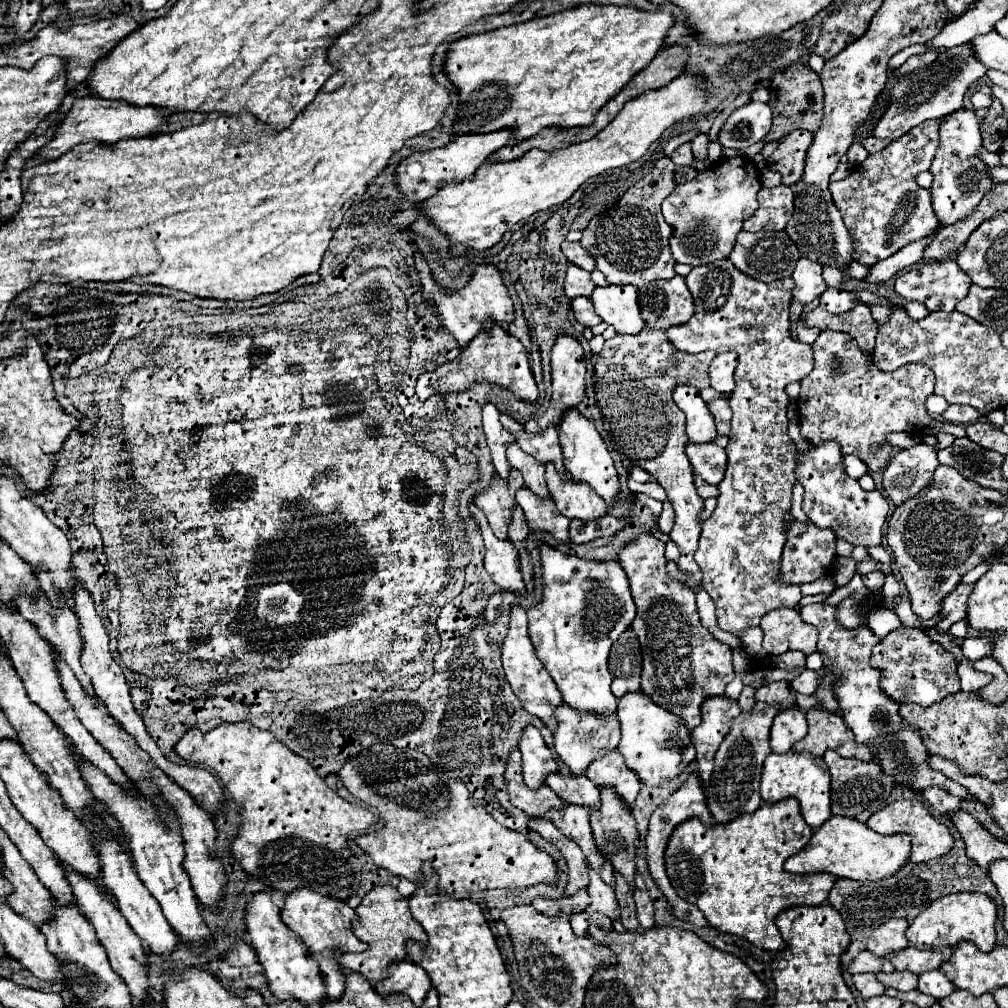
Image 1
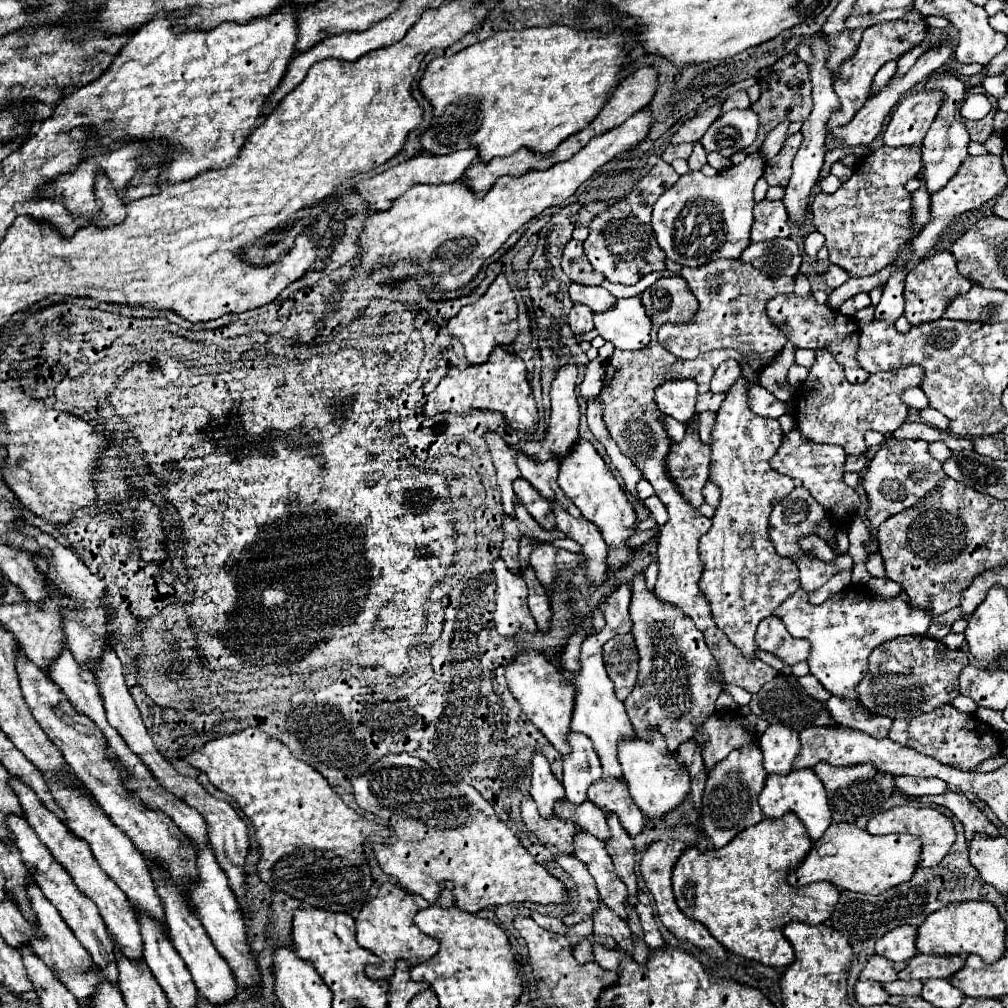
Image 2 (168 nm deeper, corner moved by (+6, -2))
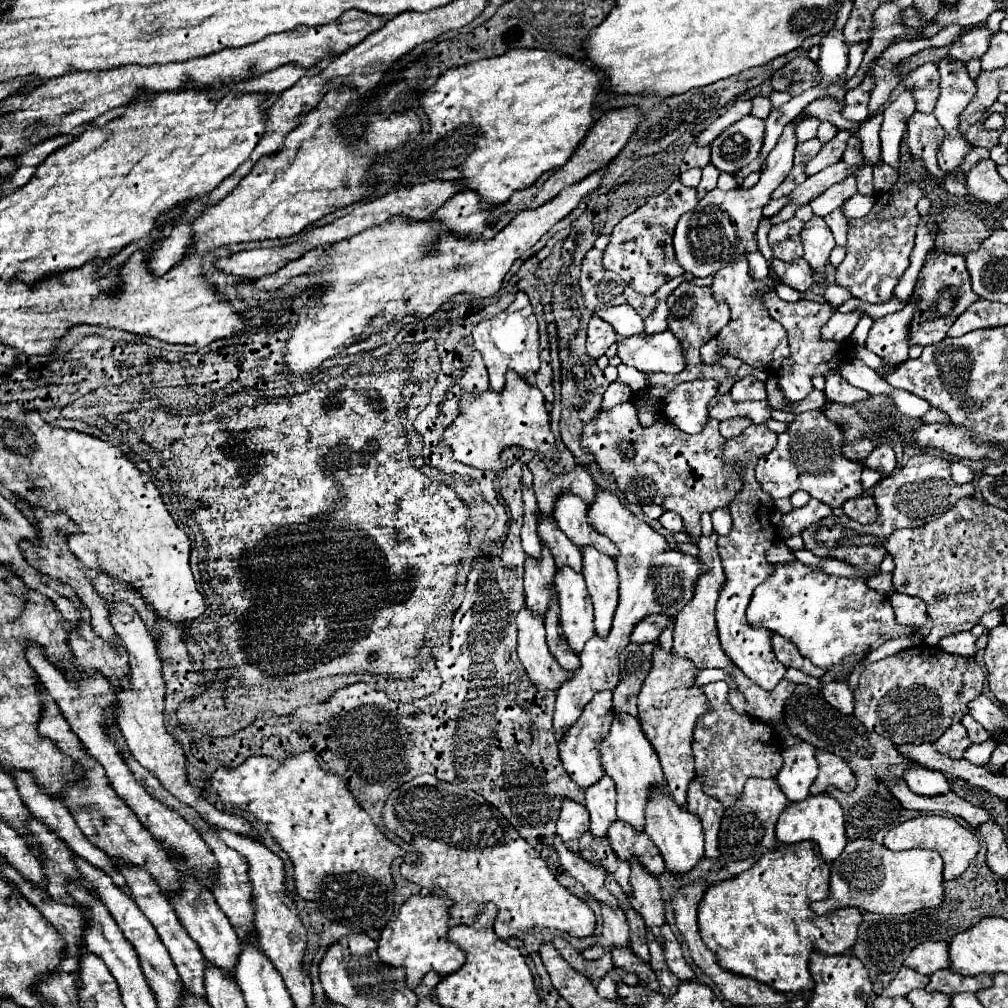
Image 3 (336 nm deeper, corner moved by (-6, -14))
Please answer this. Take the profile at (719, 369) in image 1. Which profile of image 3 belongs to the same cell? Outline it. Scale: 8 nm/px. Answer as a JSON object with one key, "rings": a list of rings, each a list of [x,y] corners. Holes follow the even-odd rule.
{"rings":[[[746,376],[742,380],[738,380],[732,390],[730,396],[734,402],[744,402],[744,400],[766,400],[766,386],[762,382],[758,382],[754,376]]]}

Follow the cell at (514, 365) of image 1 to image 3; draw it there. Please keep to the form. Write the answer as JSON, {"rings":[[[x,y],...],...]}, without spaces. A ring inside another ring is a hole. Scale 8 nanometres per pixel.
{"rings":[[[514,370],[506,372],[506,384],[500,392],[486,390],[484,394],[462,396],[456,420],[444,430],[444,442],[452,448],[456,460],[484,470],[500,470],[500,452],[512,444],[538,450],[552,460],[558,460],[560,456],[550,430],[550,416],[542,392],[536,386],[530,386]]]}

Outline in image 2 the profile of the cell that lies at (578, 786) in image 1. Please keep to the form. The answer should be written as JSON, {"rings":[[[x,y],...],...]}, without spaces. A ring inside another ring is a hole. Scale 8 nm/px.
{"rings":[[[556,802],[556,814],[562,820],[574,822],[580,830],[600,838],[602,842],[610,840],[610,830],[606,824],[606,814],[600,814],[592,802],[584,802],[584,806],[572,806],[570,802]]]}

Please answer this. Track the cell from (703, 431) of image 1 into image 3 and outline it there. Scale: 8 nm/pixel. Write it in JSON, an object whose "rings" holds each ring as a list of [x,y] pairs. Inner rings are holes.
{"rings":[[[716,380],[680,384],[664,398],[664,416],[682,432],[698,434],[708,422],[708,402],[718,390]]]}

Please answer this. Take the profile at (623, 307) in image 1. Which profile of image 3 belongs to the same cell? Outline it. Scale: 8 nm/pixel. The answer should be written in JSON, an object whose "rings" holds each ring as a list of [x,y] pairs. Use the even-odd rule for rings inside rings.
{"rings":[[[670,330],[656,334],[634,334],[632,338],[620,338],[618,356],[624,364],[638,368],[640,372],[680,372],[684,370],[682,348]]]}

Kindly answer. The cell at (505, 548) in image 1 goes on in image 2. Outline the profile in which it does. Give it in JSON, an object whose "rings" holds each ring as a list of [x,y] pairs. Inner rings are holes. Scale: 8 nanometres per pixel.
{"rings":[[[502,558],[494,562],[496,576],[496,630],[504,638],[514,638],[520,632],[536,632],[536,622],[528,610],[528,588],[522,576],[512,574]]]}

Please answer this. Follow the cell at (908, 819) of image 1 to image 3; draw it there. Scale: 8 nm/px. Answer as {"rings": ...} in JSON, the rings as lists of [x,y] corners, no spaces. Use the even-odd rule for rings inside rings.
{"rings":[[[918,816],[918,818],[906,820],[904,824],[892,828],[884,836],[884,846],[890,850],[910,850],[910,848],[936,850],[944,860],[944,880],[958,878],[968,868],[968,864],[976,858],[976,852],[980,848],[978,838],[974,836],[972,830],[960,826],[956,820],[946,816]]]}

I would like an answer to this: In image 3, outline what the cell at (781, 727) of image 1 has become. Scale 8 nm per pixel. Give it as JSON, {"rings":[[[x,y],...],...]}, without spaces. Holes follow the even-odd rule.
{"rings":[[[798,742],[796,746],[784,746],[782,758],[784,764],[776,776],[780,790],[788,800],[798,802],[804,800],[810,792],[810,784],[818,774],[818,762],[814,758],[814,748],[808,742]]]}

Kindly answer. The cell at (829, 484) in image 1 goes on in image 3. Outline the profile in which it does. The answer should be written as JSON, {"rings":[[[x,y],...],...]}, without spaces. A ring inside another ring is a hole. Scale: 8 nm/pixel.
{"rings":[[[822,410],[802,412],[788,424],[788,430],[778,436],[776,448],[758,460],[756,480],[762,484],[764,492],[774,498],[774,504],[782,514],[790,502],[790,494],[796,490],[806,490],[812,498],[828,504],[830,508],[842,508],[846,500],[862,496],[860,474],[864,468],[860,462],[844,458],[840,454],[840,444],[840,428],[830,422]]]}

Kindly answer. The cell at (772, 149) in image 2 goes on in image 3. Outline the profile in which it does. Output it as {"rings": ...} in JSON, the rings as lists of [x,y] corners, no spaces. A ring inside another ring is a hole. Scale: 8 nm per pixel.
{"rings":[[[804,120],[804,122],[796,128],[796,138],[798,138],[798,142],[816,138],[818,126],[820,126],[820,120]]]}

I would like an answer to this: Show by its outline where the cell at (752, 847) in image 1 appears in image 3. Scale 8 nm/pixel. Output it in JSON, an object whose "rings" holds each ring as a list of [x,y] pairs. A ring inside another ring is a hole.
{"rings":[[[812,840],[798,844],[780,844],[772,850],[766,850],[760,860],[744,874],[738,874],[730,880],[722,880],[712,884],[700,904],[698,904],[698,928],[704,944],[718,954],[718,962],[722,968],[754,978],[758,982],[768,984],[778,992],[802,992],[812,990],[814,980],[808,974],[808,956],[812,950],[820,950],[824,954],[844,954],[852,948],[856,940],[856,930],[860,924],[860,910],[844,908],[832,910],[832,914],[818,916],[810,910],[812,900],[824,900],[828,896],[828,880],[830,868],[822,860],[818,846]]]}

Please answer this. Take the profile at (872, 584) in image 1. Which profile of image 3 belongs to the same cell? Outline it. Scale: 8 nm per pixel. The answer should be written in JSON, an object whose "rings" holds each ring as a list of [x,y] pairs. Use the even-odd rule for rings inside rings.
{"rings":[[[890,594],[890,604],[896,612],[896,620],[900,624],[914,624],[916,628],[920,628],[926,622],[926,606],[924,600],[920,598],[912,598],[912,596],[904,596],[904,594]]]}

